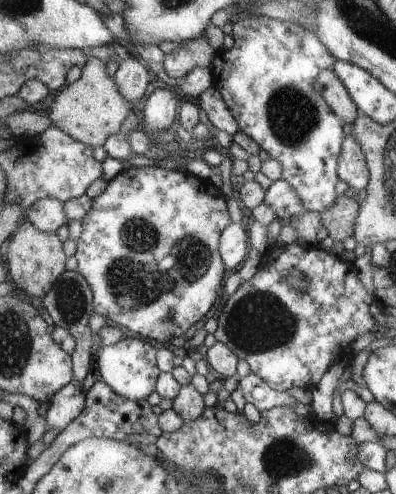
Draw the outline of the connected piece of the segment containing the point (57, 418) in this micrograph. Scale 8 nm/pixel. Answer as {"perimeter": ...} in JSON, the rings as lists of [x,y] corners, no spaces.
{"perimeter":[[[71,380],[51,401],[51,406],[44,416],[47,420],[47,428],[64,429],[68,424],[71,424],[85,408],[86,400],[87,390],[84,389],[83,383],[79,384],[79,382]]]}

